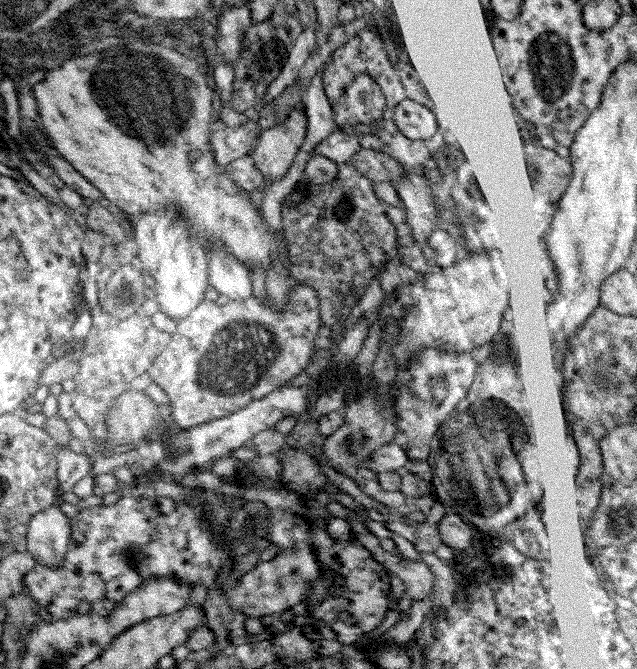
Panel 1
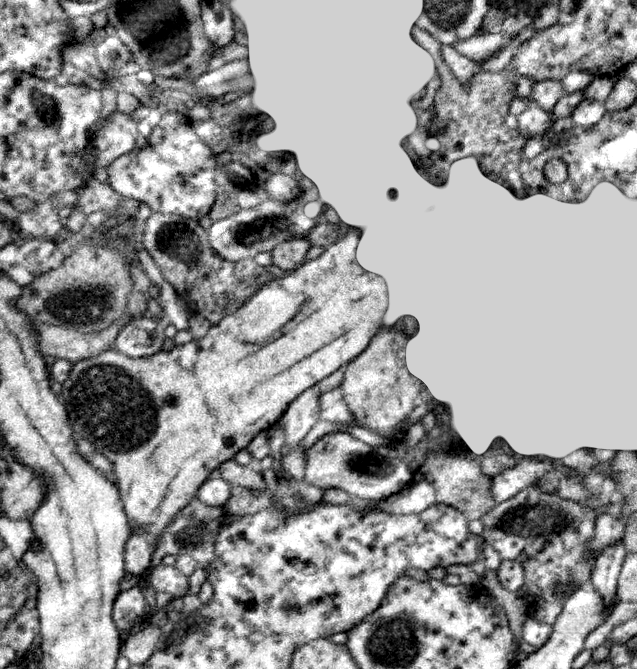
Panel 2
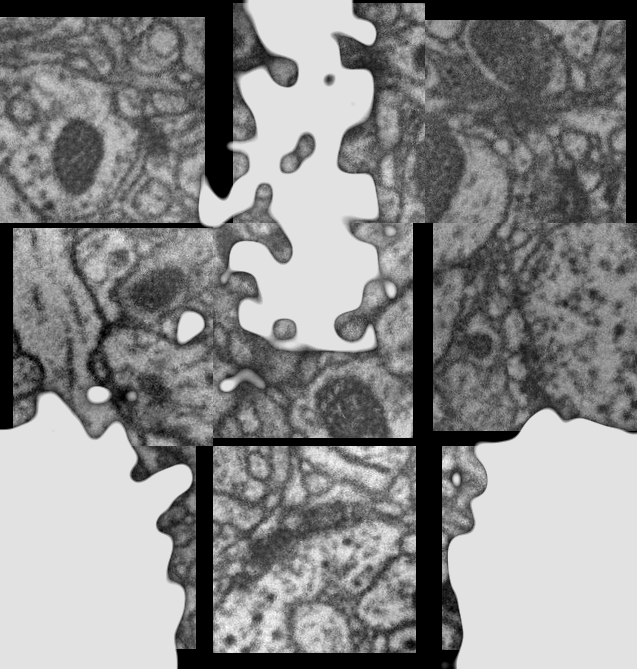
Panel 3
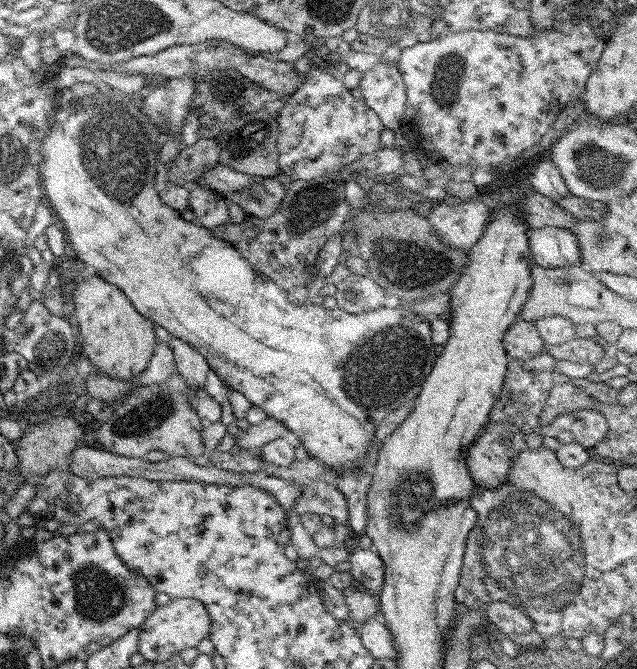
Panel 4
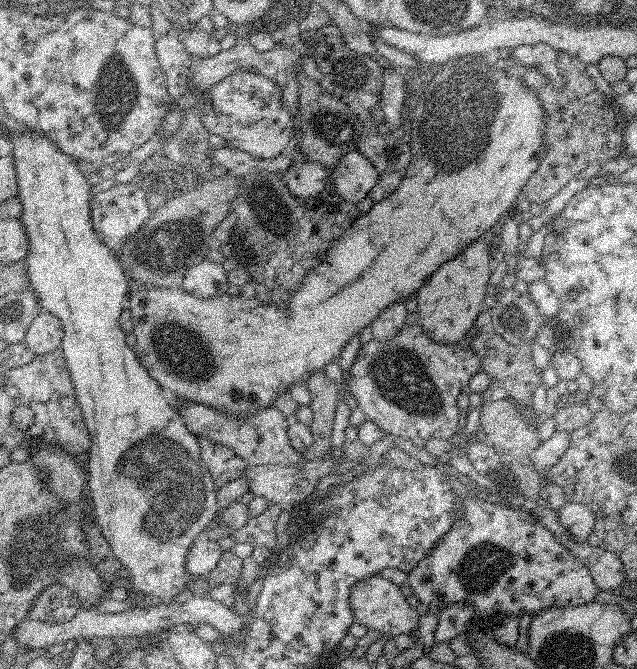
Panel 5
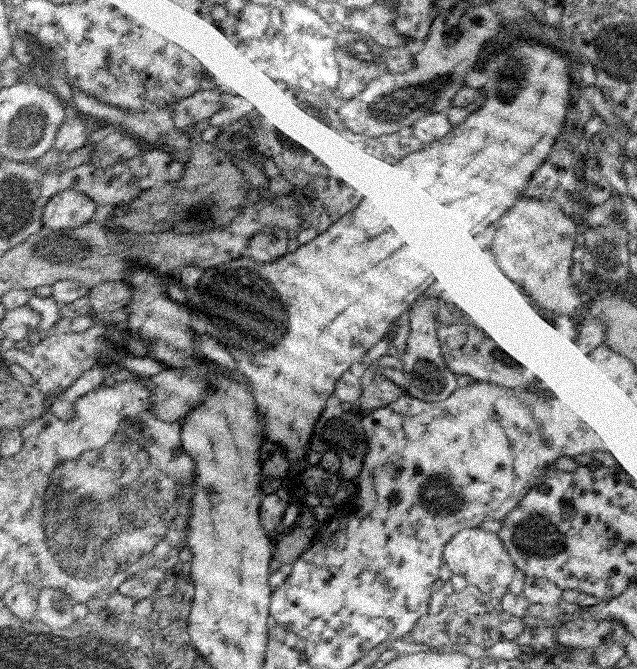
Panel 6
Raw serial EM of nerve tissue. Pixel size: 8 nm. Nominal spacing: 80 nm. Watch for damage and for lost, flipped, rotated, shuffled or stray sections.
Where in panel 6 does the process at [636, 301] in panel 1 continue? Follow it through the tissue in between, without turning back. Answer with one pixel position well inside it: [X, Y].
[107, 297]

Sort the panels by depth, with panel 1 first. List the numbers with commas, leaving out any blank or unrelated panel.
1, 3, 5, 4, 2, 6

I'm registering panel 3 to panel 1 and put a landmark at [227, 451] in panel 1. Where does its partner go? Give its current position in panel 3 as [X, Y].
[358, 494]

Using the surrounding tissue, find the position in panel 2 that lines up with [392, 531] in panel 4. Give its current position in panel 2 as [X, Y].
[105, 571]

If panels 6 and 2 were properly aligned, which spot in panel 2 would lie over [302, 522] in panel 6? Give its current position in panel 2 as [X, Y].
[153, 620]

